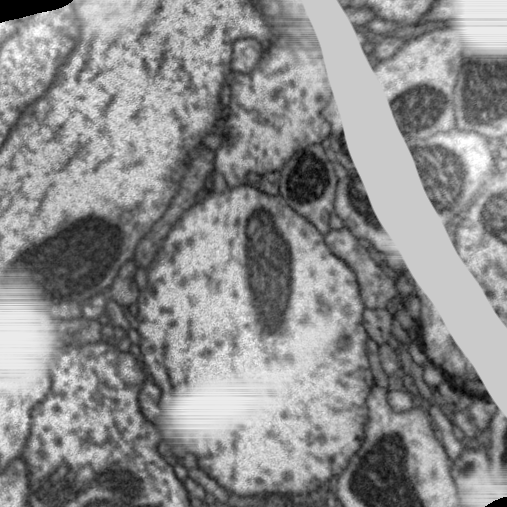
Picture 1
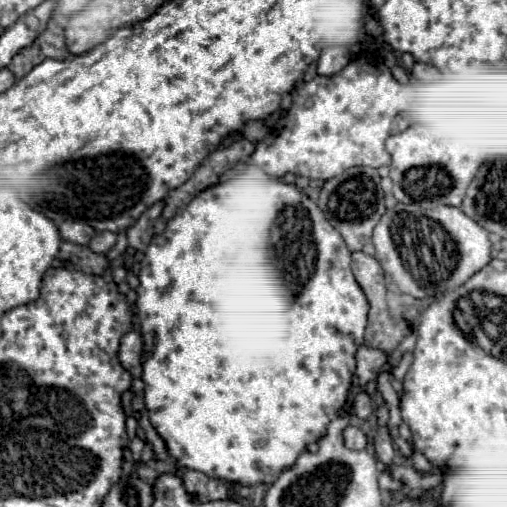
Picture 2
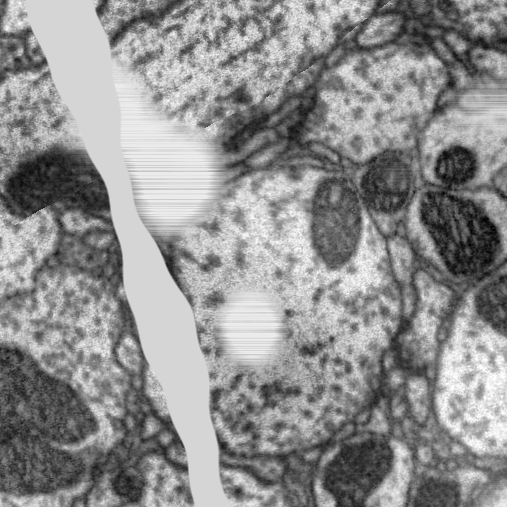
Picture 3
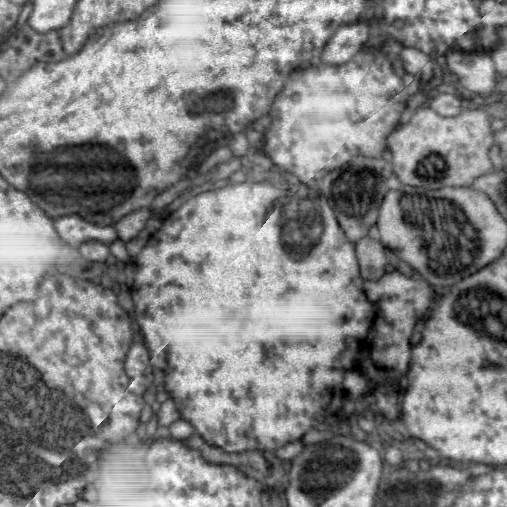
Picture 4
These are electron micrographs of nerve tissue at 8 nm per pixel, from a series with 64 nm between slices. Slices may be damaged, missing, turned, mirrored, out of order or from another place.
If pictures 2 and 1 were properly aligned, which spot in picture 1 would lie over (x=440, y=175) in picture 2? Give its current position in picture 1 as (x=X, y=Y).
(x=423, y=97)

